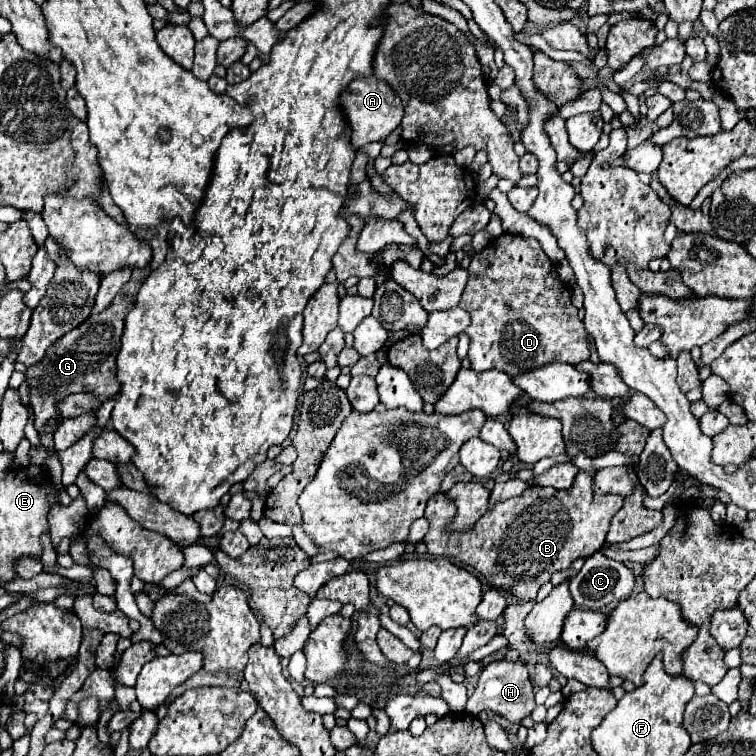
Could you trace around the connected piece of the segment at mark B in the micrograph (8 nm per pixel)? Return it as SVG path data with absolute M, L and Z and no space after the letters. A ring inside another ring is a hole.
M579 471L575 483L563 491L539 485L527 487L519 497L497 503L469 531L449 531L457 509L451 499L435 493L425 509L425 517L431 525L423 539L427 553L435 557L455 557L477 569L493 589L503 591L511 587L517 599L533 601L541 585L545 585L555 571L569 569L577 557L589 557L605 545L611 519L621 509L623 497L595 497L591 487L593 473L595 471Z

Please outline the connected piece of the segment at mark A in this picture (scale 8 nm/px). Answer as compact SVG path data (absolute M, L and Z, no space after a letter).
M363 77L363 79L355 79L353 85L347 87L345 93L341 93L339 97L343 113L353 129L353 145L355 149L367 145L367 143L375 143L375 141L385 141L389 137L389 133L393 133L401 119L403 119L403 103L397 97L397 93L385 83L379 81L375 77Z

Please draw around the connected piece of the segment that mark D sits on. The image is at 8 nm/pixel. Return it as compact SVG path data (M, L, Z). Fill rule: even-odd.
M503 233L501 237L493 239L481 253L473 255L467 271L469 283L463 291L459 307L471 313L471 325L465 333L471 337L469 359L475 371L499 369L511 377L517 377L549 363L577 365L589 359L589 333L585 331L583 321L577 317L577 307L571 303L569 287L557 277L557 267L553 261L549 261L549 257L545 257L539 241Z

